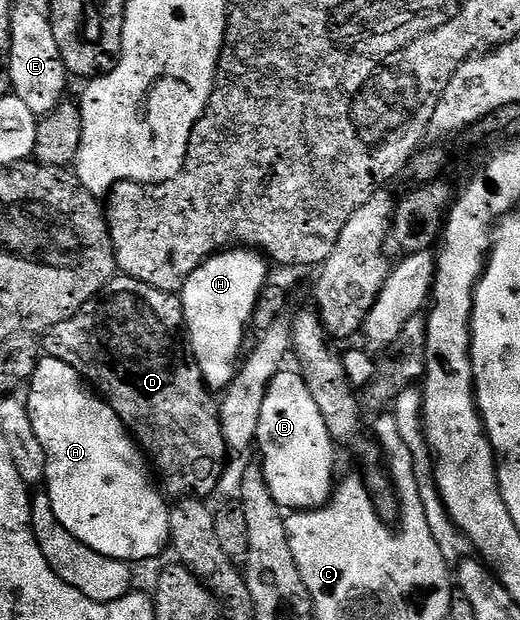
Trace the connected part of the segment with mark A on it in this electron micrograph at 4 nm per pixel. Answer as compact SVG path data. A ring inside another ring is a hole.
M41 355L26 385L27 392L30 422L44 451L42 484L50 498L50 506L54 506L58 522L62 522L78 542L90 546L90 550L98 550L98 554L106 554L106 558L125 562L152 560L163 548L167 549L170 544L169 501L162 495L143 451L111 406L90 391L74 366L66 366L66 362L58 362L58 358L53 356Z

